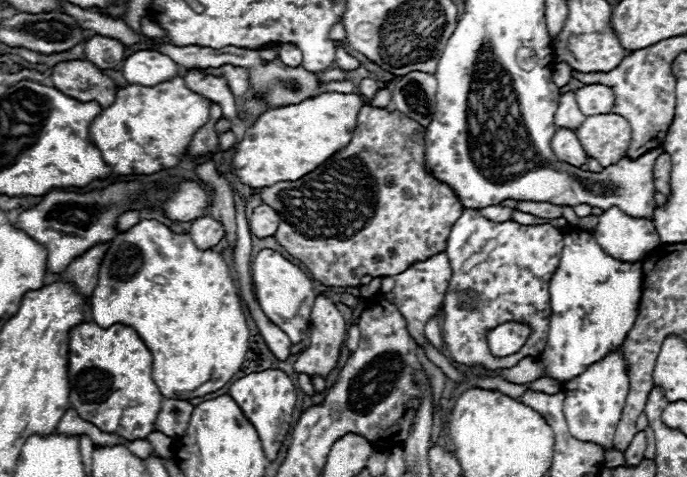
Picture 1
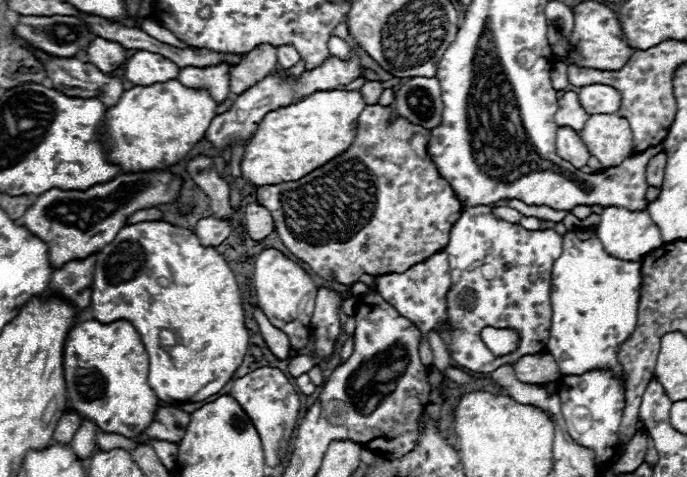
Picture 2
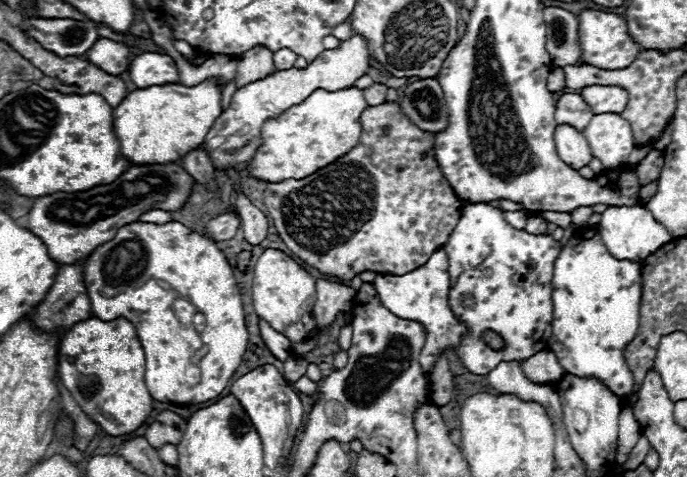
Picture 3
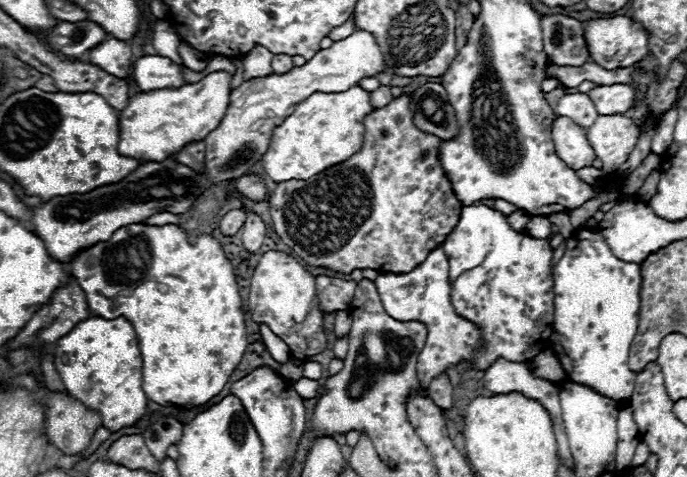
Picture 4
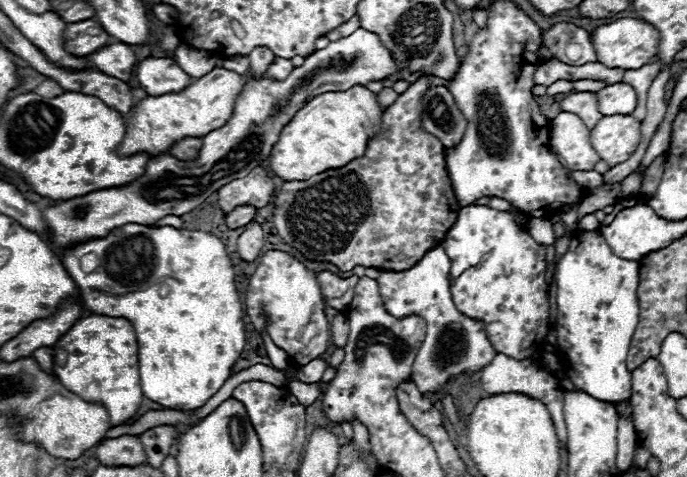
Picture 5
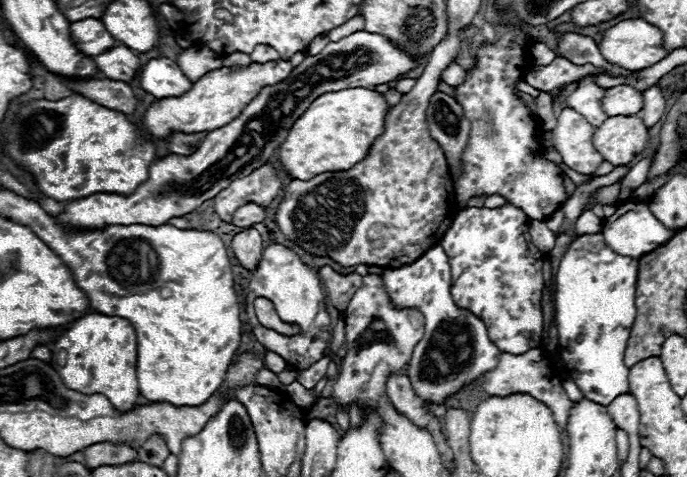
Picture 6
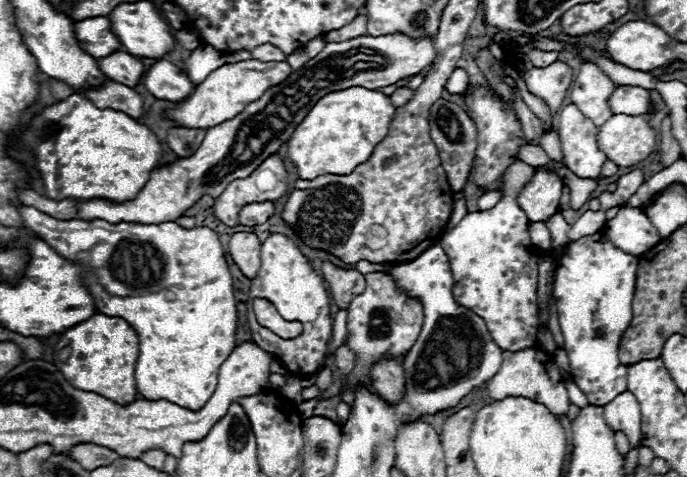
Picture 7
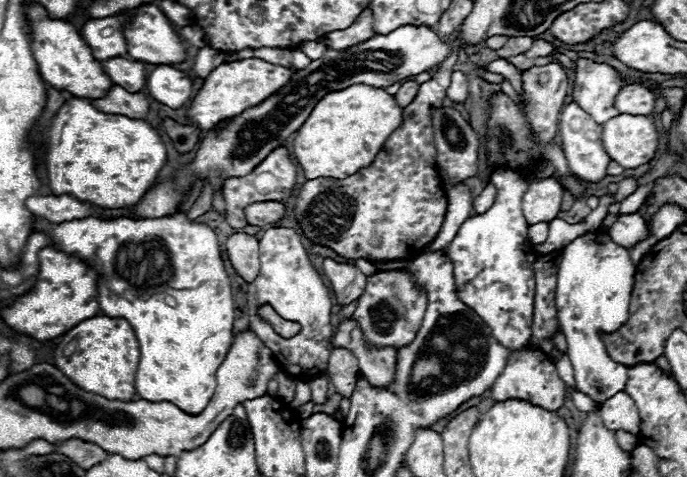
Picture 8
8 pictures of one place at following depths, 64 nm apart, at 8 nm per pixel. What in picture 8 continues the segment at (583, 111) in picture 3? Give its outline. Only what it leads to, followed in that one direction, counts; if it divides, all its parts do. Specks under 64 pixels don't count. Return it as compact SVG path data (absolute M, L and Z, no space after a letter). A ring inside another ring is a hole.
M576 58L578 72L572 86L572 98L578 102L598 124L618 116L614 96L624 88L620 72L610 64L598 64L586 58Z

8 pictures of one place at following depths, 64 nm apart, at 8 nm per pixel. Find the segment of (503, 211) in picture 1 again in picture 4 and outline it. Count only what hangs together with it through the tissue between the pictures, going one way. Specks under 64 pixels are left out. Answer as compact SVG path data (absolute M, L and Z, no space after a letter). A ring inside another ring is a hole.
M518 210L518 212L514 212L514 214L508 216L508 222L510 222L516 230L524 230L526 224L528 224L528 220L530 220L530 216L528 216L524 210Z

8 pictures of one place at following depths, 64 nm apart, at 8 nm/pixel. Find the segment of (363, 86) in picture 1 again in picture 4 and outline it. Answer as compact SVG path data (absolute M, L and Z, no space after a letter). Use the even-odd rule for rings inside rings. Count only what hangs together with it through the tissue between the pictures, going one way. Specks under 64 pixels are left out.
M380 86L378 90L370 92L370 100L372 100L372 104L374 104L376 108L388 106L388 104L394 100L394 96L390 94L390 86Z

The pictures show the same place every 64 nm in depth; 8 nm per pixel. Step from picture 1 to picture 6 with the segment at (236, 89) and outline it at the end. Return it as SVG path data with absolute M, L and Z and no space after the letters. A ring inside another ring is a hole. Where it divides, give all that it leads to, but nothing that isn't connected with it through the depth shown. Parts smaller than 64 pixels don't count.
M260 44L254 48L254 52L250 54L252 62L258 62L258 64L264 64L264 62L270 62L270 60L278 60L280 54L272 48L272 46L266 46L266 44Z

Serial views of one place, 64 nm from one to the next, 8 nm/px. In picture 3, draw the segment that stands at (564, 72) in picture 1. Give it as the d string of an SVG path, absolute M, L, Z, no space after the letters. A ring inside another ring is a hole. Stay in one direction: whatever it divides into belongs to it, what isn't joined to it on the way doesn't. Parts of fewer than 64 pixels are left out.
M554 66L554 68L552 68L552 72L550 72L548 80L546 80L546 86L548 86L548 90L550 90L550 92L562 90L562 88L566 86L566 82L564 82L564 72L562 72L562 68L558 68L558 66Z

